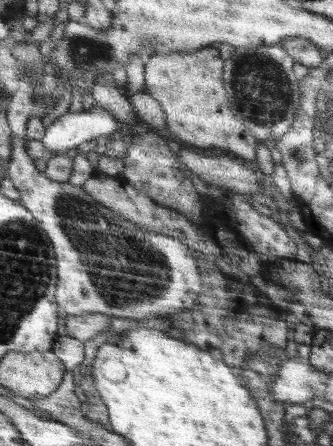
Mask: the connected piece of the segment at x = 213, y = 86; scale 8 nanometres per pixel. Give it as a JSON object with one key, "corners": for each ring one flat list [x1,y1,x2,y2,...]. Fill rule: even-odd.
{"corners":[[215,48,191,54,151,54,144,67,144,88,166,114,166,133,178,141,201,148,223,148,244,162,255,165,255,138,229,112,223,88,223,60]]}

